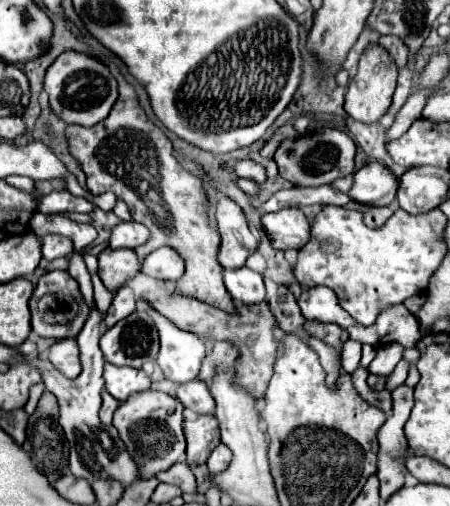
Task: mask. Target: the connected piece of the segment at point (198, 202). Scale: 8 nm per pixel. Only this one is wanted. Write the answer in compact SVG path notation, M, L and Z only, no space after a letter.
M115 64L111 66L111 74L119 82L119 98L111 114L91 128L67 126L65 132L71 154L81 162L81 168L87 174L87 188L93 194L113 192L127 202L133 220L149 228L151 238L135 248L141 261L163 244L171 246L185 260L187 274L177 281L177 292L209 302L221 310L235 310L233 300L221 282L221 266L217 262L219 234L209 224L201 180L175 160L171 140L147 118L133 86L123 78Z

